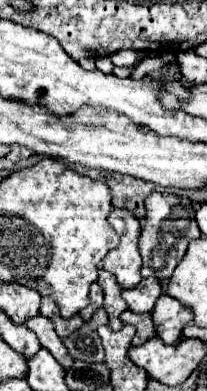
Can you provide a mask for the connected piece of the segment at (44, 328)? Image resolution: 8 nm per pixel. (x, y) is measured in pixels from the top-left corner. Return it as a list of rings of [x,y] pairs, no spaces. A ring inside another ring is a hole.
[[[36,315],[36,317],[32,317],[32,319],[26,321],[26,327],[36,333],[40,345],[42,345],[44,349],[48,349],[48,351],[54,355],[54,359],[56,359],[64,369],[70,369],[70,367],[72,367],[74,359],[68,355],[68,349],[64,347],[64,341],[56,335],[50,319],[46,319],[46,317],[42,317],[42,315]]]

